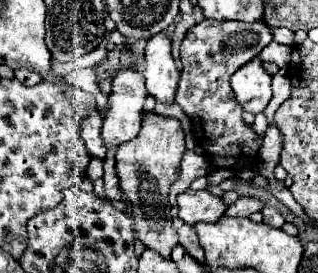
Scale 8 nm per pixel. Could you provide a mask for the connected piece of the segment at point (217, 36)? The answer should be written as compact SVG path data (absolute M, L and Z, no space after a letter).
M203 19L189 29L181 43L183 69L175 101L193 119L199 145L205 153L211 153L209 161L217 169L233 169L237 173L245 167L257 167L261 163L257 151L263 143L263 135L257 135L253 125L243 121L243 109L233 97L229 79L239 67L257 57L267 43L271 43L271 31L263 21L241 23L209 19Z

